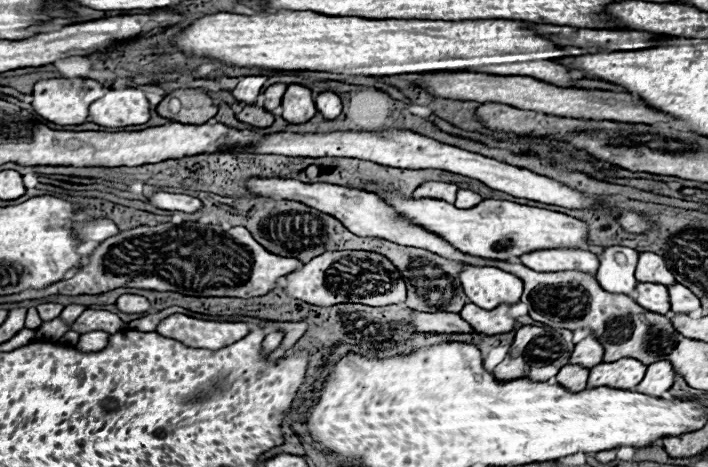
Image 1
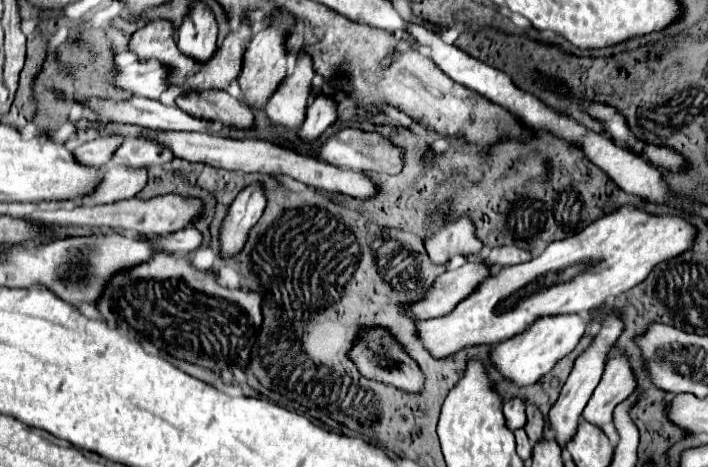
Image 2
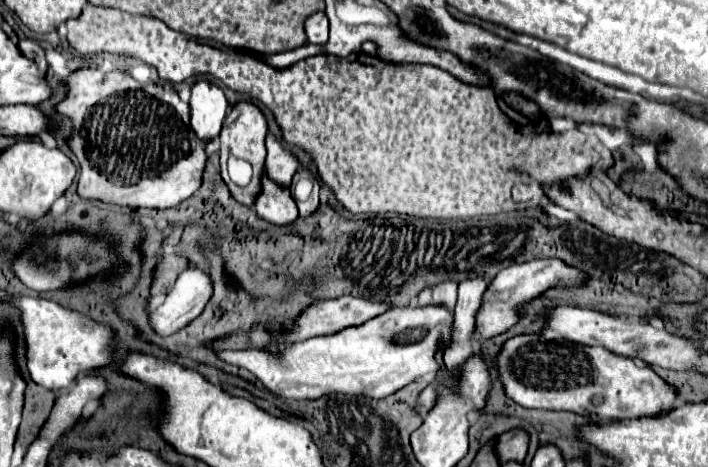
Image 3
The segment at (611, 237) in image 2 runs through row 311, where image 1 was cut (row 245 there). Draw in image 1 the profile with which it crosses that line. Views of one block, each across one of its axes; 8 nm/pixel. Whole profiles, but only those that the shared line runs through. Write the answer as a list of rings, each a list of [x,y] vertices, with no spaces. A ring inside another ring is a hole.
[[[400,196],[384,198],[384,202],[394,206],[396,212],[402,212],[416,224],[442,236],[456,250],[470,256],[480,256],[480,258],[490,256],[492,260],[508,260],[510,256],[520,258],[540,248],[588,250],[588,224],[584,220],[546,208],[524,206],[506,200],[482,200],[478,206],[470,210],[460,210],[454,204],[442,200],[430,200],[430,198],[414,200],[414,198],[400,198]]]

